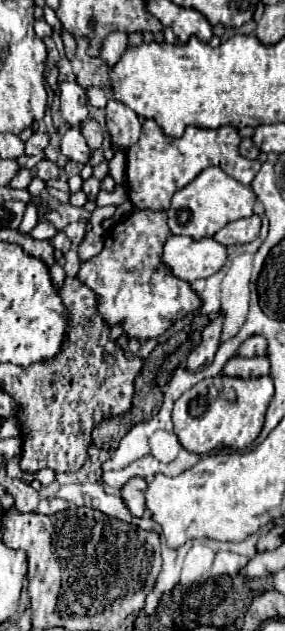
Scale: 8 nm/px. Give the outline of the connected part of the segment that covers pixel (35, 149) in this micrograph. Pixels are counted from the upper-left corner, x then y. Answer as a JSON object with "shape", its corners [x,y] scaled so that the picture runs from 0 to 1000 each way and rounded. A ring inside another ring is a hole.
{"shape":[[[130,208],[116,211],[95,227],[88,227],[88,242],[95,246],[137,246],[151,242],[151,236],[172,230],[172,211],[151,211],[151,208]]]}

